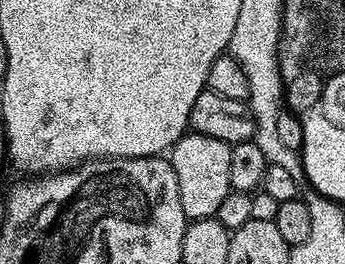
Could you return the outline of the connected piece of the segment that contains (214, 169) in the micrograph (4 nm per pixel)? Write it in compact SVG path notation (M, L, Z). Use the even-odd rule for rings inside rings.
M192 130L184 133L169 152L169 160L177 173L177 186L180 190L181 206L188 220L214 219L217 209L221 209L221 201L231 190L229 181L229 153L231 144L218 140L214 133L202 135Z

